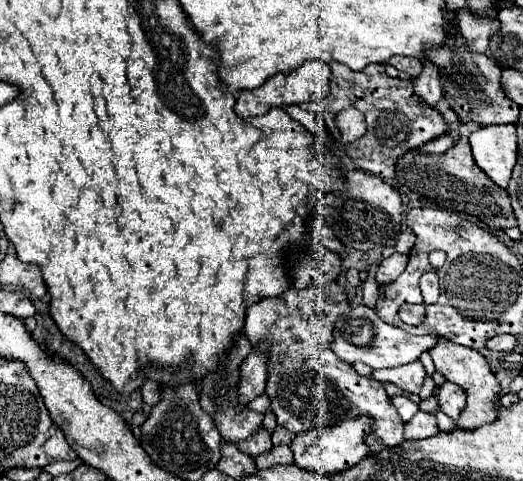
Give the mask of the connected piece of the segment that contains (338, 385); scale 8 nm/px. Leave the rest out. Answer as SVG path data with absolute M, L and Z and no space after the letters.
M330 282L324 292L316 288L288 288L284 294L262 298L246 310L244 334L254 348L260 340L270 342L266 394L270 396L270 408L280 426L294 434L302 434L312 428L332 426L346 418L370 414L374 426L366 444L370 452L380 452L386 446L404 442L404 422L388 402L388 394L380 382L356 374L350 364L342 362L332 352L330 342L334 324L340 316L346 316L348 310L348 298L336 282Z

